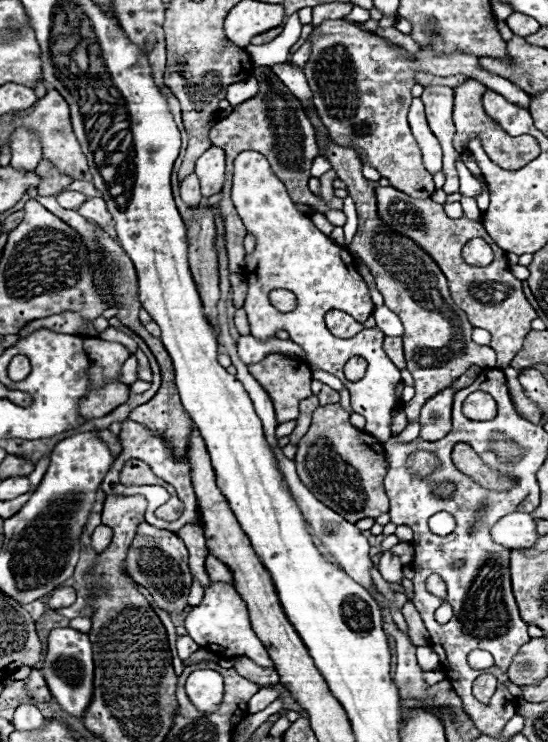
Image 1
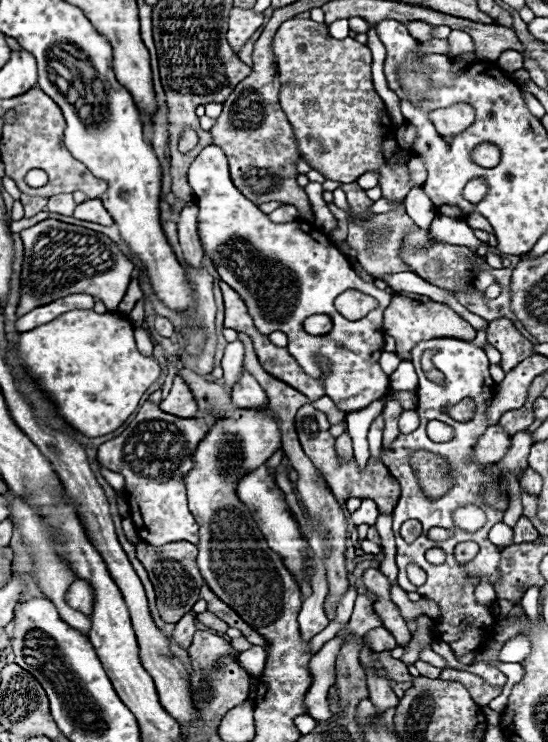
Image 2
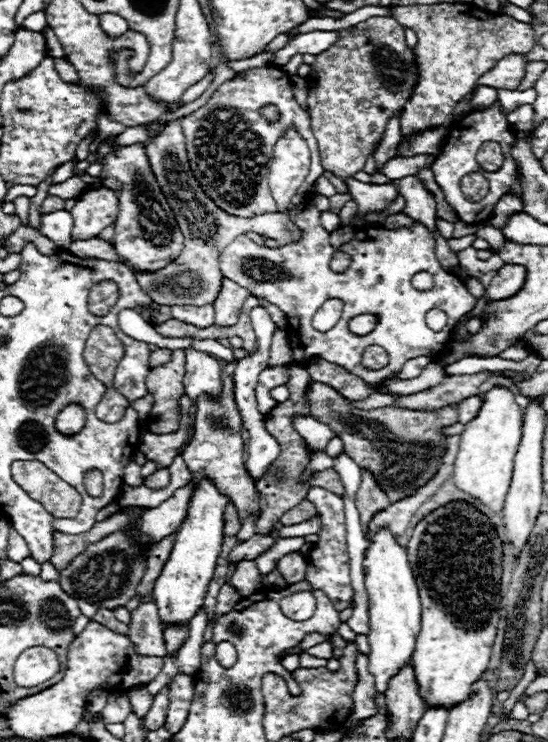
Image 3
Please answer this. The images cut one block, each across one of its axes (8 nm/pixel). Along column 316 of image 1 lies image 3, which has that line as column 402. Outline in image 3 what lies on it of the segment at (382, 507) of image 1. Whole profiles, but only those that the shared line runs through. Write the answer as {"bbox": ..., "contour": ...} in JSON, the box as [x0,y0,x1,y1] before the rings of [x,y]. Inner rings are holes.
{"bbox":[308,384,458,502],"contour":[[[310,384],[308,402],[312,416],[328,424],[332,430],[340,432],[340,440],[346,446],[346,454],[356,460],[356,464],[376,476],[378,486],[388,494],[390,502],[398,502],[414,494],[424,486],[440,468],[446,452],[444,428],[458,422],[458,406],[444,406],[438,412],[422,412],[408,408],[380,408],[376,412],[364,412],[352,408],[350,400],[340,396],[334,388],[326,384]]]}

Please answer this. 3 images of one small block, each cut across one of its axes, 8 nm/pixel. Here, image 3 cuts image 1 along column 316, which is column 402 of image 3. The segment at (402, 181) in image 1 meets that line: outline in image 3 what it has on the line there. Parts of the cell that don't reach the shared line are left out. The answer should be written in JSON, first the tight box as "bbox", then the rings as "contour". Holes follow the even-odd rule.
{"bbox":[308,16,418,228],"contour":[[[376,16],[354,28],[342,30],[338,44],[328,48],[328,52],[318,54],[310,68],[308,110],[312,132],[318,140],[322,166],[340,178],[348,178],[346,186],[358,205],[352,226],[364,228],[368,226],[366,214],[382,212],[400,196],[400,192],[394,184],[364,184],[350,176],[360,172],[368,156],[374,154],[388,120],[394,114],[404,112],[404,104],[418,84],[414,50],[406,44],[404,26],[396,18]]]}

